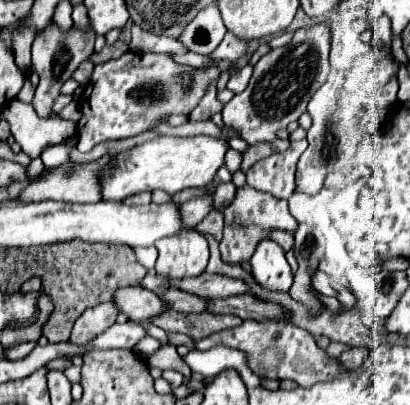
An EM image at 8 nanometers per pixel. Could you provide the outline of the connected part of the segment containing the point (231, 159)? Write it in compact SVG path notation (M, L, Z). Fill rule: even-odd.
M229 148L225 154L225 164L231 173L240 169L242 162L241 154L232 148Z

